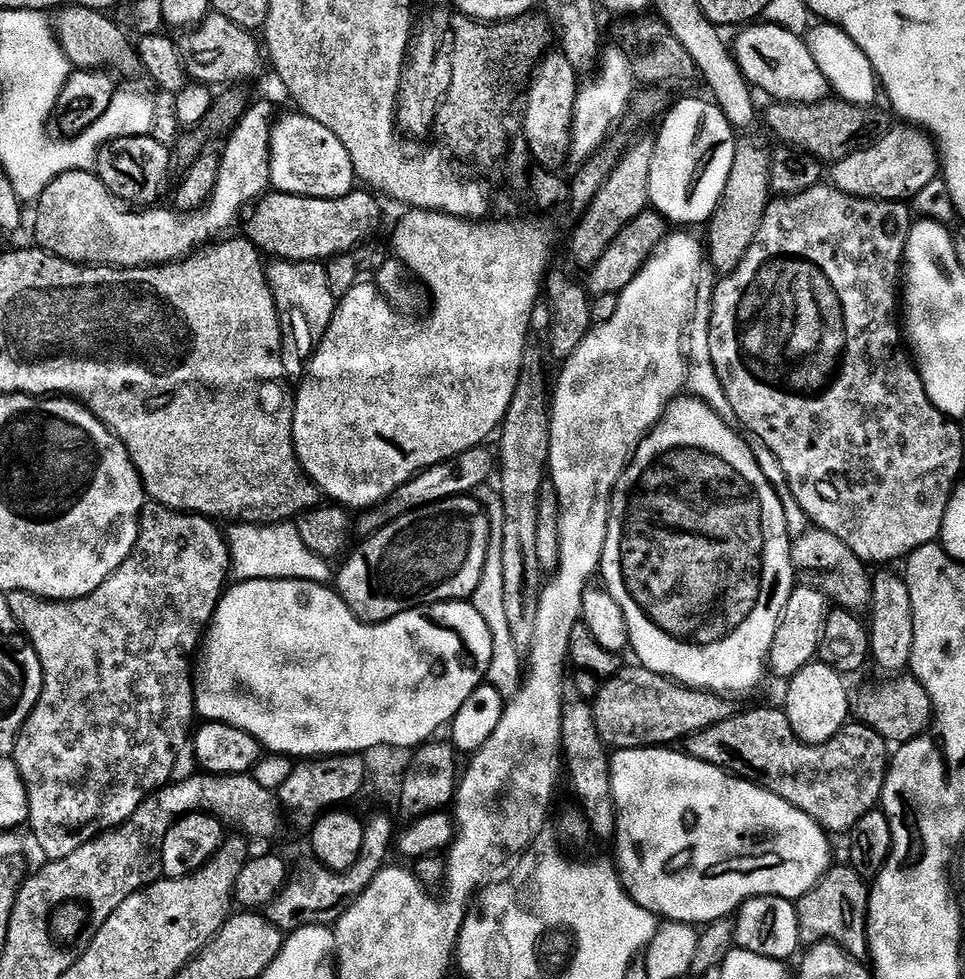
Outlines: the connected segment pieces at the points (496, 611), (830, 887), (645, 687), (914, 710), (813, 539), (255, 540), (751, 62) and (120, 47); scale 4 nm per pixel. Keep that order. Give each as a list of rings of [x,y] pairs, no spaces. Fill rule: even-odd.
[[[480,490],[475,493],[476,500],[484,507],[484,513],[488,515],[490,536],[488,538],[488,549],[486,550],[486,566],[482,570],[482,578],[478,582],[478,590],[470,597],[470,603],[478,610],[478,614],[482,615],[486,626],[490,628],[492,636],[491,660],[485,681],[494,686],[501,697],[509,700],[517,695],[522,683],[522,656],[520,650],[514,646],[513,638],[510,635],[510,626],[507,625],[506,581],[502,574],[502,518],[504,517],[502,498],[499,491],[488,491]]]
[[[851,866],[836,867],[829,867],[821,880],[803,898],[795,901],[800,943],[804,946],[825,942],[836,944],[842,950],[846,950],[846,954],[863,961],[866,956],[866,921],[870,888],[865,877],[858,875]]]
[[[643,666],[636,668],[621,667],[617,676],[605,679],[600,685],[598,698],[592,704],[594,722],[598,726],[598,734],[609,749],[650,748],[653,746],[672,746],[675,740],[683,741],[695,732],[706,730],[710,726],[718,726],[718,722],[726,722],[734,718],[738,711],[733,697],[718,692],[705,692],[703,688],[687,688],[669,676],[663,676]]]
[[[892,674],[880,678],[877,684],[868,684],[854,696],[854,716],[859,723],[874,729],[889,745],[908,744],[914,738],[925,735],[934,719],[930,694],[922,682],[911,674]]]
[[[813,527],[802,536],[793,539],[792,565],[796,568],[797,577],[807,587],[816,588],[833,605],[849,610],[861,610],[860,608],[867,609],[872,603],[872,576],[864,561],[856,557],[854,550],[850,550],[850,546],[846,546],[846,542],[842,542],[842,538],[834,538],[834,534],[830,534],[826,530]]]
[[[236,522],[227,529],[226,539],[228,553],[232,556],[231,575],[237,581],[246,580],[313,580],[315,584],[324,584],[331,581],[334,572],[331,572],[329,561],[323,560],[318,554],[306,550],[306,542],[302,542],[302,534],[298,534],[295,523],[283,524],[246,524]]]
[[[756,22],[751,26],[745,27],[744,32],[734,40],[734,55],[742,74],[747,78],[749,85],[753,89],[765,92],[776,102],[785,104],[816,104],[820,100],[827,100],[830,96],[828,80],[823,76],[822,70],[818,68],[814,55],[808,49],[807,43],[801,37],[793,34],[789,29],[784,28],[773,22]]]
[[[67,7],[59,13],[56,28],[58,39],[69,62],[76,70],[113,70],[117,68],[124,76],[141,71],[137,49],[128,41],[128,36],[111,20],[111,15],[95,8]]]

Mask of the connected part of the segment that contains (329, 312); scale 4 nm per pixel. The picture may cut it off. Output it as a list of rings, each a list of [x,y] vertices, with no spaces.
[[[277,260],[267,265],[268,284],[276,299],[280,315],[280,357],[284,363],[284,375],[289,378],[303,377],[308,363],[322,342],[336,312],[338,298],[330,294],[328,269],[315,260]]]

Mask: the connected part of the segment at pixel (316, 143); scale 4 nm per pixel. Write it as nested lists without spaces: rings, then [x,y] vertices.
[[[303,114],[297,117],[296,132],[304,136],[304,140],[297,142],[297,152],[293,156],[290,141],[280,140],[280,138],[272,141],[272,184],[279,191],[283,191],[288,188],[288,184],[292,184],[292,188],[300,188],[300,196],[307,196],[310,192],[320,192],[320,188],[328,188],[328,192],[344,194],[344,188],[350,188],[348,186],[350,154],[344,153],[340,156],[344,148],[340,141],[333,137],[329,128],[322,126],[322,122],[314,122]]]

